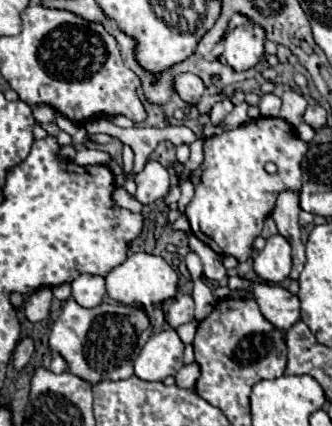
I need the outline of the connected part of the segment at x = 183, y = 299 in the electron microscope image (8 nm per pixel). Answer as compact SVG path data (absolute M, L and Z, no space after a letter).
M180 294L172 300L170 308L168 308L168 314L166 314L166 320L170 324L170 328L178 328L180 324L186 324L194 318L194 302L192 302L192 296L188 294Z

